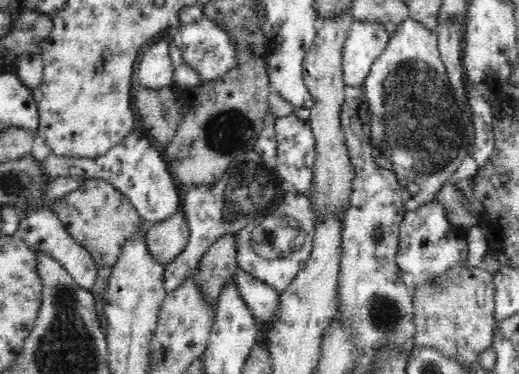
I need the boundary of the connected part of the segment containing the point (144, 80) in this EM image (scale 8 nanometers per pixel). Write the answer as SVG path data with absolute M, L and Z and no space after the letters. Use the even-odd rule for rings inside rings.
M164 38L153 45L146 46L138 59L138 80L139 85L149 89L159 89L175 84L172 80L174 76L174 66L170 60L170 50L168 49L169 39Z

